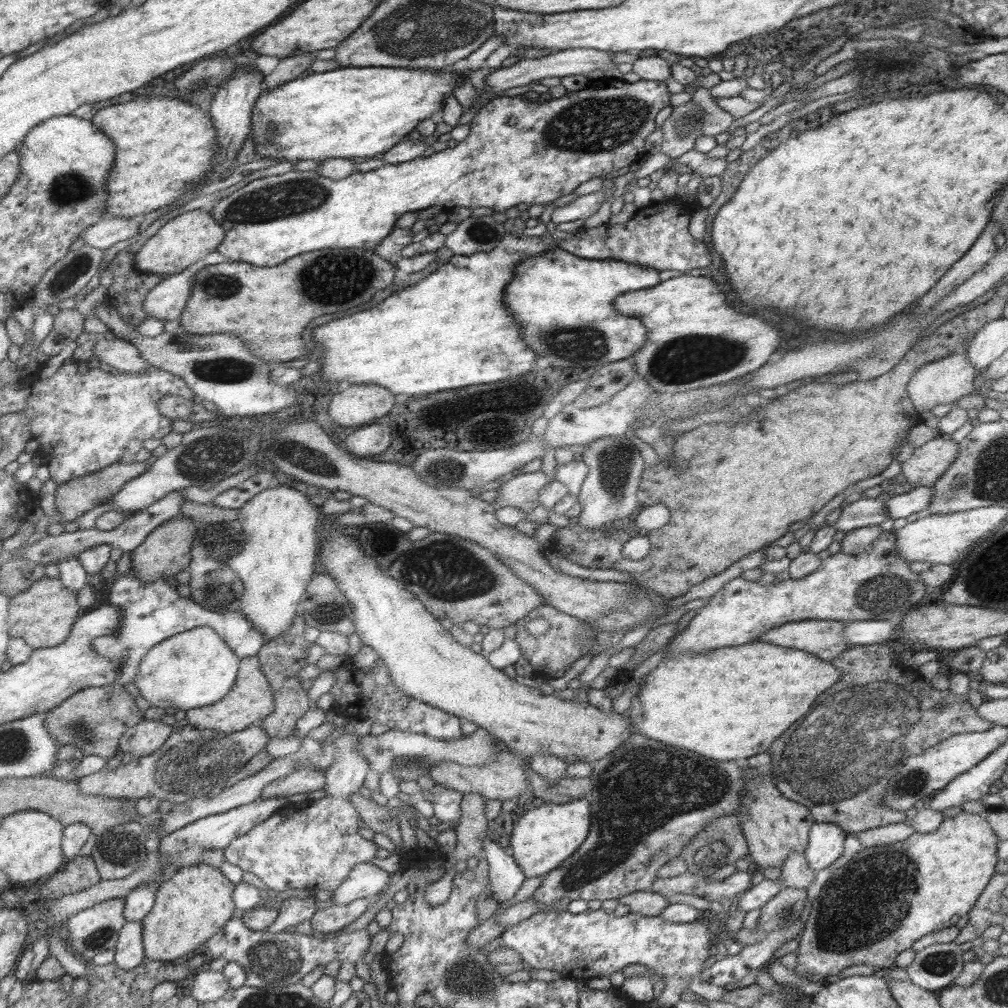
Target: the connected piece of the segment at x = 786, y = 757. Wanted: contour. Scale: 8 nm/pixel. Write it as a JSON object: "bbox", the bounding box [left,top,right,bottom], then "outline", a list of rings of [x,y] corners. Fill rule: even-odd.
{"bbox":[769,643,991,835],"outline":[[[877,643],[870,645],[853,645],[849,646],[841,654],[832,658],[830,662],[836,669],[840,670],[839,680],[837,684],[831,686],[829,690],[825,690],[823,694],[819,694],[819,698],[813,702],[809,714],[803,720],[797,720],[795,724],[789,726],[789,730],[775,740],[775,744],[769,746],[769,754],[771,754],[771,777],[773,778],[774,785],[779,789],[779,792],[787,799],[797,804],[805,806],[816,822],[835,824],[846,834],[856,835],[859,832],[877,828],[879,826],[887,826],[894,823],[903,823],[905,821],[905,812],[898,810],[889,810],[880,804],[880,798],[884,793],[884,788],[892,775],[899,771],[899,767],[909,756],[922,754],[927,748],[946,740],[950,736],[963,733],[977,733],[991,728],[991,722],[985,722],[976,716],[976,710],[972,708],[964,696],[957,696],[952,694],[949,690],[935,690],[929,683],[925,682],[918,674],[918,671],[911,669],[902,663],[893,662],[895,657],[892,646],[887,644]],[[939,702],[945,702],[943,709],[939,710],[936,706]]]}

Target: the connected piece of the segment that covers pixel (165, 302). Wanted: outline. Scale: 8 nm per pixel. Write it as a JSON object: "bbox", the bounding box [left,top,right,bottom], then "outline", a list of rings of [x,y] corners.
{"bbox":[142,262,201,323],"outline":[[[195,262],[179,273],[167,275],[151,287],[142,302],[146,318],[155,318],[163,323],[179,318],[190,295],[193,278],[201,268],[201,262]]]}

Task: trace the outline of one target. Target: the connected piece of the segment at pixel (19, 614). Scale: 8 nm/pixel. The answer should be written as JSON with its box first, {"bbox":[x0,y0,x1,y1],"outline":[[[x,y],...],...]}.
{"bbox":[6,575,80,649],"outline":[[[43,575],[29,588],[8,600],[6,625],[10,637],[23,639],[32,649],[46,649],[61,644],[67,638],[80,613],[76,592],[65,588],[58,577]]]}

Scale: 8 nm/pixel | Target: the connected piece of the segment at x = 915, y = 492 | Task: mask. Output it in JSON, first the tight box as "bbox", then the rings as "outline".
{"bbox":[884,486,931,519],"outline":[[[917,486],[909,492],[893,495],[884,505],[891,519],[907,518],[909,514],[928,510],[931,497],[931,487]]]}

